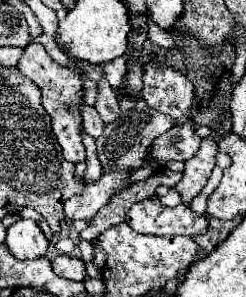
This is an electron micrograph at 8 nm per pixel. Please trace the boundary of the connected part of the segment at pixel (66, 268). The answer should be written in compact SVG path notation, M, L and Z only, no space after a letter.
M58 255L52 261L54 273L66 279L74 279L74 281L84 281L86 279L86 265L82 259L78 257L70 257L70 255Z

